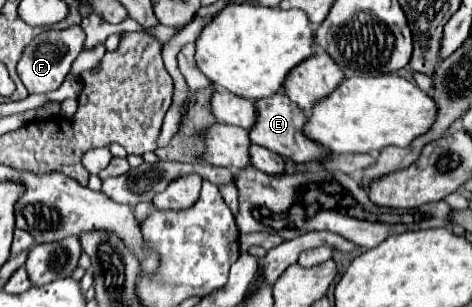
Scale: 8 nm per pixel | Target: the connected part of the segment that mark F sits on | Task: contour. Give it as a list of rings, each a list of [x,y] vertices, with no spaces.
[[[79,24],[65,28],[65,30],[43,30],[41,36],[37,36],[21,54],[21,60],[17,64],[17,74],[21,82],[25,84],[29,94],[41,94],[41,92],[51,92],[57,90],[65,76],[69,74],[71,62],[79,56],[83,50],[83,38],[85,32],[79,28]]]

